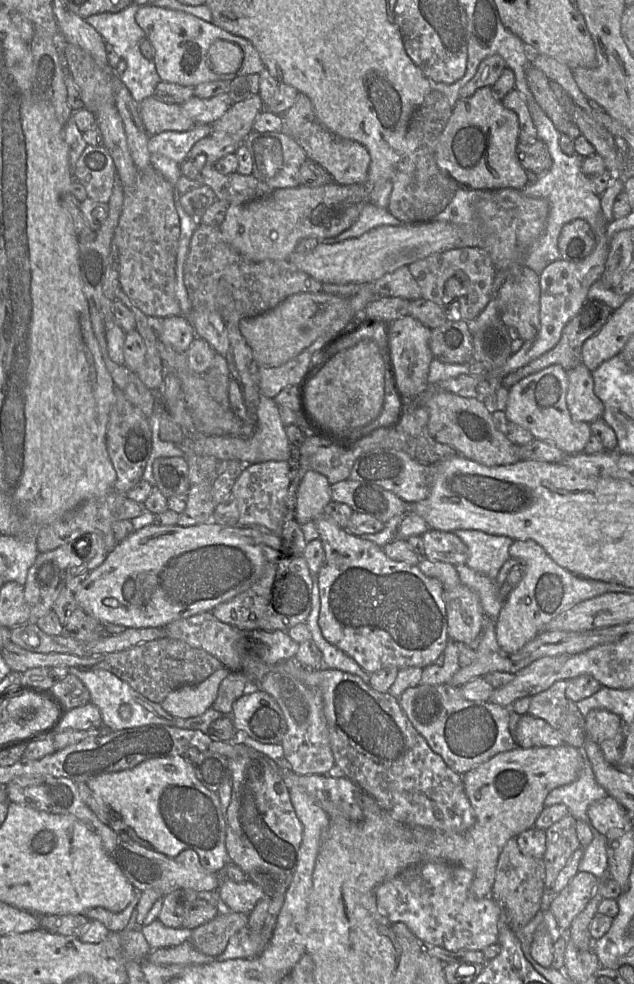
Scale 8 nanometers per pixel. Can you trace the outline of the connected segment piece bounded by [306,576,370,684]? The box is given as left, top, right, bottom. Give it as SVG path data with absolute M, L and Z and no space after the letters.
M313 577L312 610L306 621L312 639L319 648L323 658L323 666L327 669L341 670L360 677L369 684L370 674L364 671L351 657L342 650L330 644L322 635L319 627L321 609L318 577Z

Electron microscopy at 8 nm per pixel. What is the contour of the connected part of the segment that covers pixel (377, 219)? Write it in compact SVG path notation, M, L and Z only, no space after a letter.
M367 203L361 210L357 220L345 231L335 237L317 239L318 243L333 244L346 239L358 238L364 233L379 226L398 226L402 224L387 209Z

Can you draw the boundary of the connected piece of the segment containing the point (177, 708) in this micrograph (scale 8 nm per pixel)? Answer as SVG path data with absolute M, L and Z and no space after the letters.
M222 667L195 685L184 685L166 696L162 708L170 715L189 718L197 716L210 708L217 697L222 680L230 671Z

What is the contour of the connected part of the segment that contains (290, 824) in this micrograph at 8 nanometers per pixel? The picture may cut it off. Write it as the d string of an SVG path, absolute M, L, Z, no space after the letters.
M253 750L246 755L229 759L230 778L217 794L226 822L225 844L229 861L237 865L247 880L263 892L264 898L271 900L284 896L292 881L303 840L303 825L296 815L289 789L266 758L269 757Z

